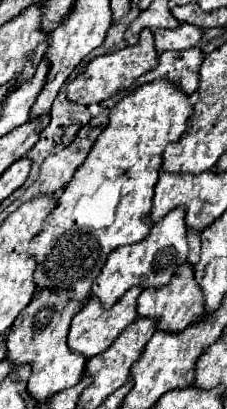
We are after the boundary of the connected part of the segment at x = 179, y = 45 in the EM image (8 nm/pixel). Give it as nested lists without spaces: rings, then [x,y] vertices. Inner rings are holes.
[[[180,24],[174,30],[164,30],[164,28],[154,30],[156,50],[160,52],[192,48],[194,44],[198,44],[200,38],[202,38],[202,30],[198,30],[198,26],[192,26],[192,24]]]

